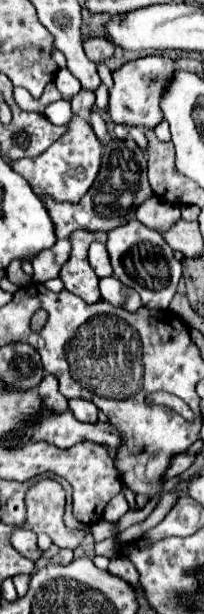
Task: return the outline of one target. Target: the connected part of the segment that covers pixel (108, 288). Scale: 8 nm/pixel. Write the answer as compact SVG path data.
M114 276L100 280L100 292L102 292L102 300L110 302L112 306L120 306L120 308L124 308L128 312L136 312L138 308L142 308L140 294L136 294L136 290L124 286Z

